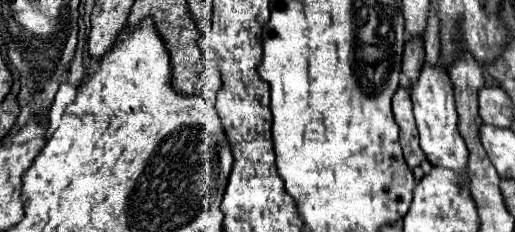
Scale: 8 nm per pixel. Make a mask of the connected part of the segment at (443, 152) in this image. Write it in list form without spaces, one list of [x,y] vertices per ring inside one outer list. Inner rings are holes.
[[[424,66],[420,70],[420,80],[416,82],[416,88],[412,88],[410,96],[414,104],[414,118],[420,132],[420,148],[424,150],[428,162],[432,166],[442,166],[462,176],[468,164],[468,148],[462,136],[458,134],[458,114],[454,106],[450,78],[444,76],[444,72],[440,72],[440,66]]]

